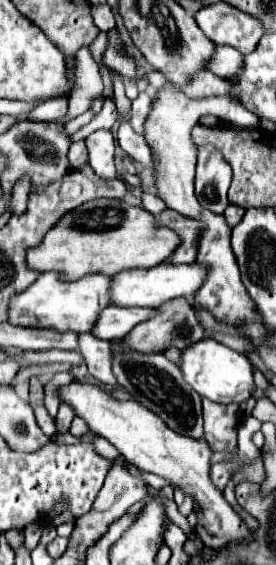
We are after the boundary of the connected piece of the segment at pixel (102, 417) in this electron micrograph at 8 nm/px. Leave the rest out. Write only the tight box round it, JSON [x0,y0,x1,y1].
[57,381,251,549]

